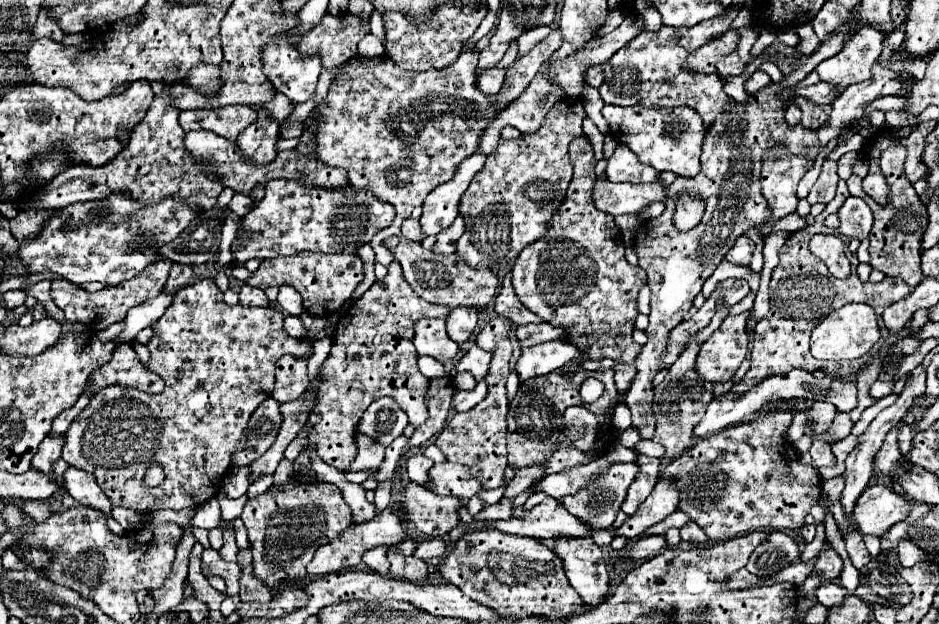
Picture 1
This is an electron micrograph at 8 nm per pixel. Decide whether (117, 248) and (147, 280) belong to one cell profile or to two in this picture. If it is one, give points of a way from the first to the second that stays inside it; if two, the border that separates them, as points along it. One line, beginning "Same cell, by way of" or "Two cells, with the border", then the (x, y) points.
Two cells, with the border (106, 287), (118, 286), (121, 282), (131, 280), (149, 264), (158, 260), (159, 256)

